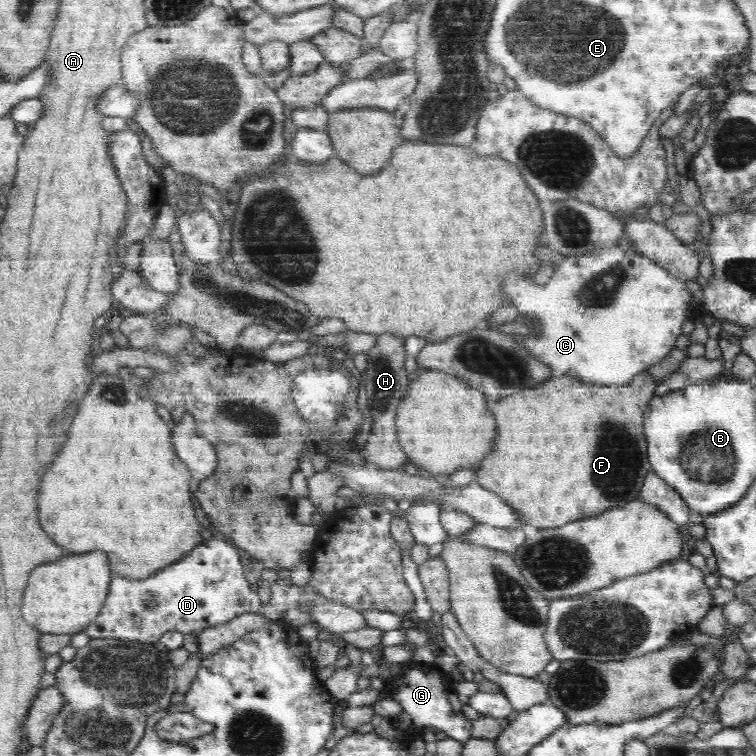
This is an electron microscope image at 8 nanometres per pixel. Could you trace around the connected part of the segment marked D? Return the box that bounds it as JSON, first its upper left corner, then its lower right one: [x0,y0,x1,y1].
[83,535,262,644]

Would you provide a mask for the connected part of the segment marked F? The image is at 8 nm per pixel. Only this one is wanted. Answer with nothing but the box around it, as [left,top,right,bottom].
[477,372,656,529]

